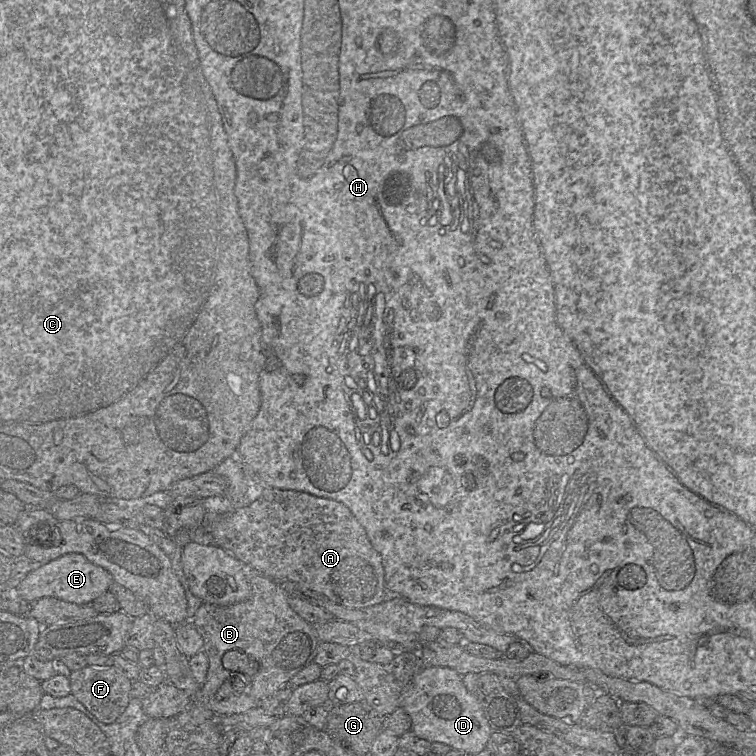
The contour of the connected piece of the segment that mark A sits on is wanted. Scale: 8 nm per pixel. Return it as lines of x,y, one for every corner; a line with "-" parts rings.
265,487
261,495
248,506
226,513
207,512
207,530
212,536
212,544
226,550
236,559
250,566
257,573
271,580
290,581
299,584
301,587
318,593
331,602
346,608
366,609
383,602
389,596
379,553
372,547
364,528
359,524
351,511
344,504
335,500
314,496
306,492

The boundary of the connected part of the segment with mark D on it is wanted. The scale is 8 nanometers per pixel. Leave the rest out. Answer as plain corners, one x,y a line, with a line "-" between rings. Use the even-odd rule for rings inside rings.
447,666
424,667
418,672
403,690
400,707
410,716
411,731
419,738
431,743
441,742
452,749
462,750
468,754
476,754
484,750
493,732
476,695
466,688
462,676

